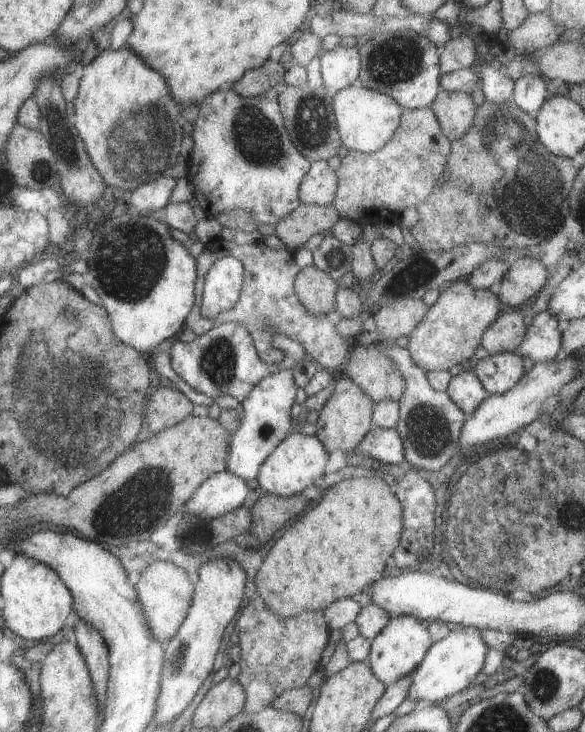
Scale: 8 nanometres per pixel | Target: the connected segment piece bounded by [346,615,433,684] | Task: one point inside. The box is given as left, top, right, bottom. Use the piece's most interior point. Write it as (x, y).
(399, 648)

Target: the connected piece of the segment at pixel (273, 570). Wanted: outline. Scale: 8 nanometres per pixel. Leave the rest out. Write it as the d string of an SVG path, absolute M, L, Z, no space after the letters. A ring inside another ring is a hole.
M376 477L344 478L321 496L316 508L277 537L254 577L255 592L264 598L270 612L285 619L302 610L324 610L334 600L362 592L386 573L393 552L398 548L401 532L402 507L392 486Z

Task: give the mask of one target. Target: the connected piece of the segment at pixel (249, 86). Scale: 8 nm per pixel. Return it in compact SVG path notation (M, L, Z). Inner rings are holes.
M266 60L262 66L246 71L230 88L243 97L257 97L282 84L287 66L280 61Z

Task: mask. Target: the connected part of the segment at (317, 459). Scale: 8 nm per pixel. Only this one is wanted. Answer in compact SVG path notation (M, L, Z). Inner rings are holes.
M290 433L266 458L259 468L256 480L260 488L271 495L291 497L301 494L325 475L324 468L329 456L325 444L322 444L316 435Z

